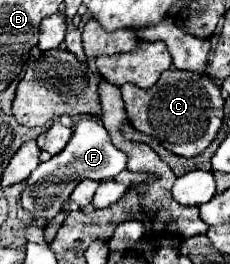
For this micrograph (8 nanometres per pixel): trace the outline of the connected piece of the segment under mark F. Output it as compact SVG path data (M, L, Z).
M79 114L73 118L75 126L73 126L73 136L69 140L69 144L51 160L41 162L29 176L29 182L21 194L21 206L25 210L29 210L35 218L41 220L51 220L61 206L65 204L65 200L69 198L69 194L73 192L73 188L85 180L107 180L113 178L115 174L119 174L121 170L125 170L125 162L127 156L117 150L105 130L105 126L99 122L99 118L89 116L89 114Z

